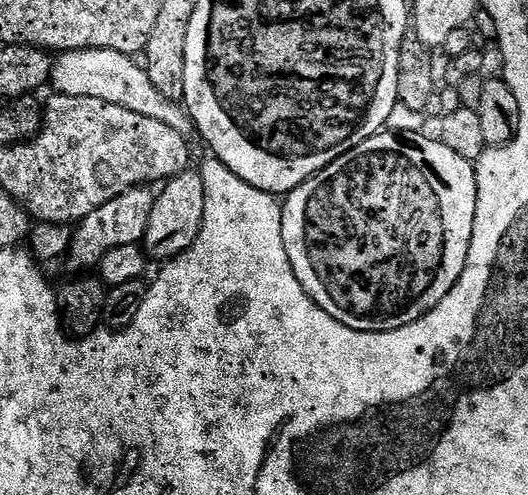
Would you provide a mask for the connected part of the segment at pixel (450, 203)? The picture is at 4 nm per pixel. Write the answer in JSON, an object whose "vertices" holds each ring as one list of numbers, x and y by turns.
{"vertices":[[382,131,335,159,284,198,283,243,307,295,355,331,390,333,415,323,455,287,471,247,477,210,474,162,420,133]]}

